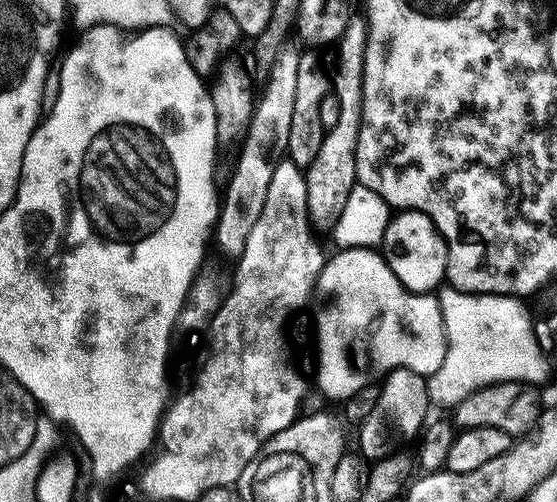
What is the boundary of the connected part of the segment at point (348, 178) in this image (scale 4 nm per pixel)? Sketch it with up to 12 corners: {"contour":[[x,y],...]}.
{"contour":[[367,20],[338,40],[340,118],[304,175],[308,217],[330,231],[356,184]]}

